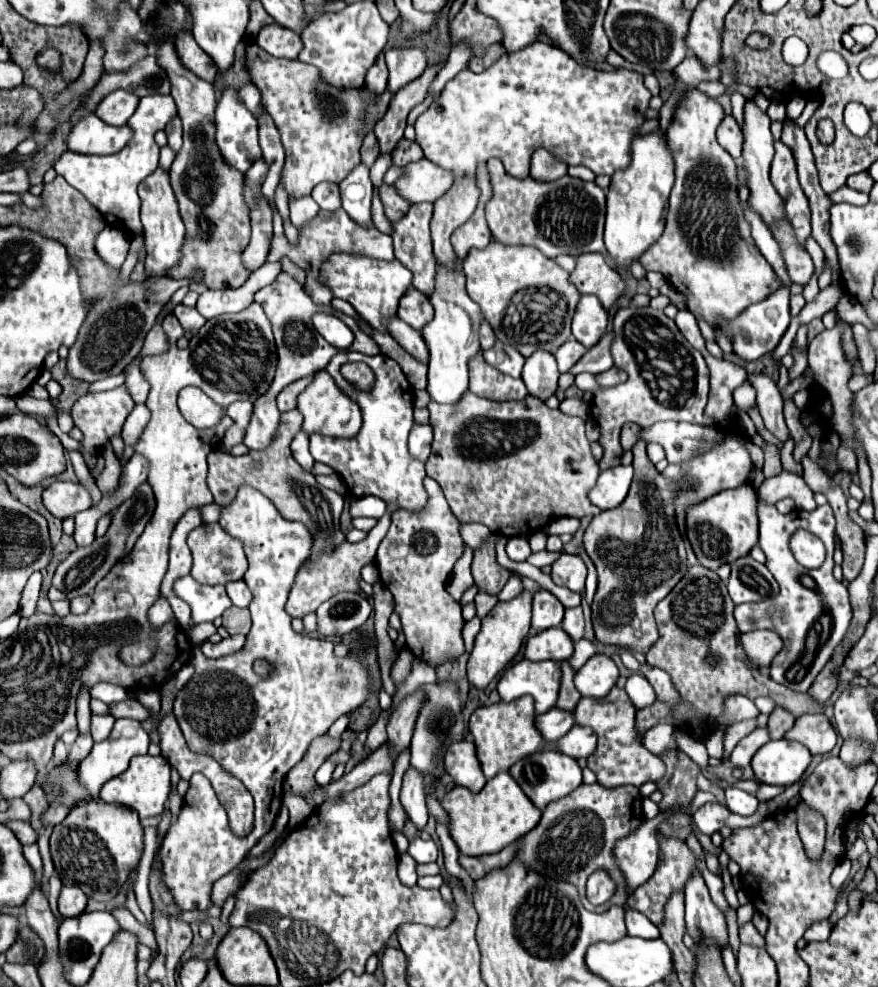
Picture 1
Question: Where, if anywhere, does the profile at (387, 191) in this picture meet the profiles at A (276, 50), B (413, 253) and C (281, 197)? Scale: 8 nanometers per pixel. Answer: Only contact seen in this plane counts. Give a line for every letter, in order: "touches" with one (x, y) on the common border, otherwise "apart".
A: apart
B: touches (404, 214)
C: apart

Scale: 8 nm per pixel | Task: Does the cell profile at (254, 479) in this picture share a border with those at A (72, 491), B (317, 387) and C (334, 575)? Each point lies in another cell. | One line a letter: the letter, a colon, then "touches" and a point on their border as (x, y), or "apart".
A: apart
B: touches (301, 416)
C: touches (331, 549)

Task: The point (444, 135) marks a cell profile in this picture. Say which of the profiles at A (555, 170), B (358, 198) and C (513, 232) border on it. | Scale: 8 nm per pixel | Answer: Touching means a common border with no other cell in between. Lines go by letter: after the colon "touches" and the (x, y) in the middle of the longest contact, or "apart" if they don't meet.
A: touches (549, 152)
B: apart
C: touches (506, 170)

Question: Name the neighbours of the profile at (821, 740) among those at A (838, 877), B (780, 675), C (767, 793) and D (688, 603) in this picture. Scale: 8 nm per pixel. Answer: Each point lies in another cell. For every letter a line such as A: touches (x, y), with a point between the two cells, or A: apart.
A: apart
B: apart
C: apart
D: touches (809, 713)

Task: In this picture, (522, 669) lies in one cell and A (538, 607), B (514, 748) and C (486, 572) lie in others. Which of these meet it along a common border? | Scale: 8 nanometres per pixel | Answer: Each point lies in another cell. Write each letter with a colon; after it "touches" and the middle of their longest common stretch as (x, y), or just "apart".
A: apart
B: touches (522, 696)
C: apart

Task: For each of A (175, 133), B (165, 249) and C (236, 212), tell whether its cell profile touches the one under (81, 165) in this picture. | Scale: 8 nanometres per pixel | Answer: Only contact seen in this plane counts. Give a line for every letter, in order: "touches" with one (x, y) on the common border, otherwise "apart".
A: touches (169, 121)
B: touches (140, 200)
C: touches (174, 103)

